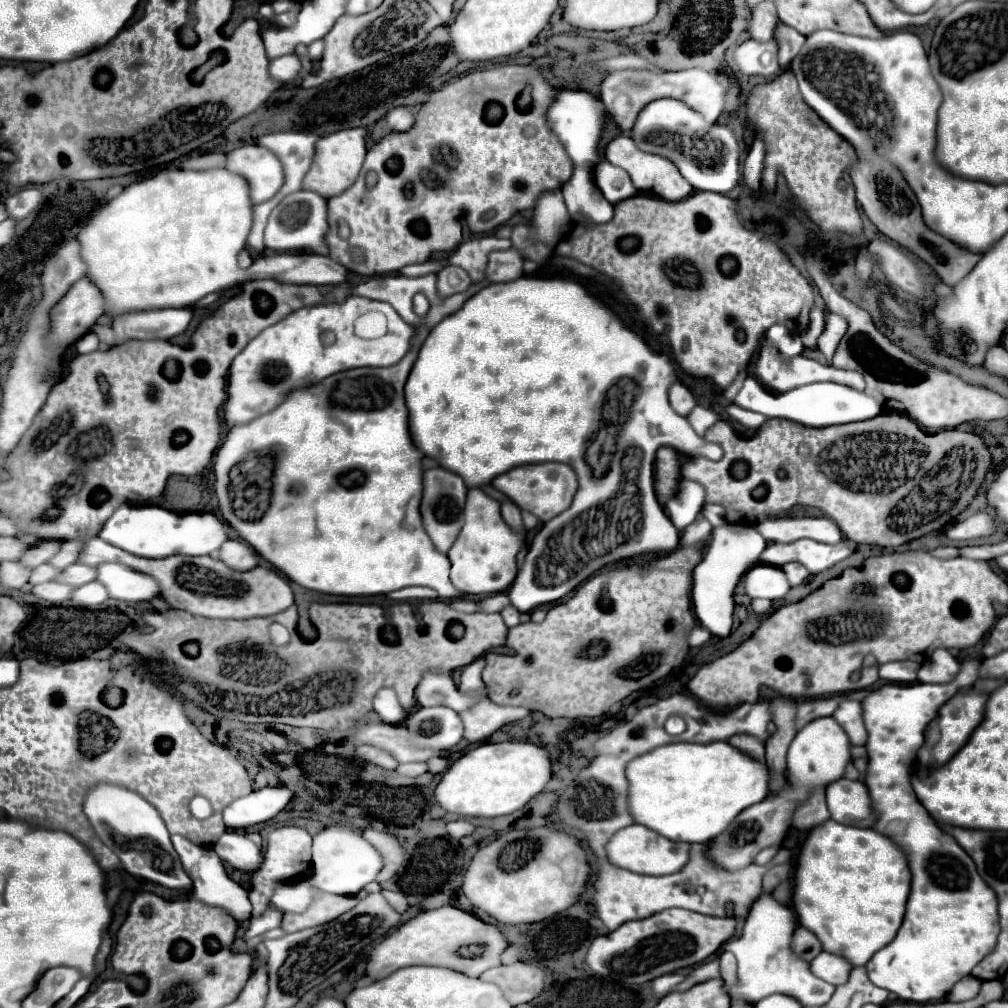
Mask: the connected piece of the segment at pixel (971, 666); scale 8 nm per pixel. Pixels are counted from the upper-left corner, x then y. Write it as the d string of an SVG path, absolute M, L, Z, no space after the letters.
M964 660L962 670L950 684L886 684L860 702L868 732L868 768L864 784L876 816L872 830L888 836L906 852L912 872L904 922L896 938L866 962L866 970L872 984L898 994L900 1000L906 1002L926 1004L942 1000L950 988L962 976L968 976L994 948L1000 932L996 894L980 880L972 858L960 844L938 828L910 784L910 766L924 742L926 726L958 688L974 684L978 664L978 660Z

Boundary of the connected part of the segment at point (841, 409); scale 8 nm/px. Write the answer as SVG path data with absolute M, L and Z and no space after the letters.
M752 376L744 382L744 386L738 392L738 396L734 398L734 402L744 410L760 412L768 418L792 420L792 422L798 422L798 424L810 426L810 428L826 428L832 424L870 420L882 412L880 404L876 404L876 400L872 400L872 396L866 396L864 392L856 392L852 388L844 388L840 384L814 382L814 384L806 384L806 386L794 388L794 390L788 390L784 394L776 394L776 392L770 392L768 388L764 388Z

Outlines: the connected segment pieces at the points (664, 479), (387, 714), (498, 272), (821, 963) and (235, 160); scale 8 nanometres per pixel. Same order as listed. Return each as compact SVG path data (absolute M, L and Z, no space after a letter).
M664 446L656 454L656 492L658 500L664 504L668 496L676 492L676 486L680 482L680 462L676 450Z
M392 688L378 690L378 694L374 696L374 712L382 720L388 720L388 724L398 724L406 716L406 710L400 706L398 696Z
M518 248L508 250L496 250L488 256L486 266L486 280L488 282L510 282L522 276L522 252Z
M820 952L814 960L810 960L810 972L834 986L844 984L844 980L848 980L850 970L852 966L844 958L828 952Z
M246 144L228 152L226 170L242 176L248 182L250 200L254 204L272 198L284 182L284 174L276 156L256 144Z

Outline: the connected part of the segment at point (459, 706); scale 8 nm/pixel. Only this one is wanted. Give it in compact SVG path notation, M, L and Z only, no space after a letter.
M428 670L414 690L418 706L448 706L456 712L466 708L466 700L460 698L460 692L452 680L450 672Z

